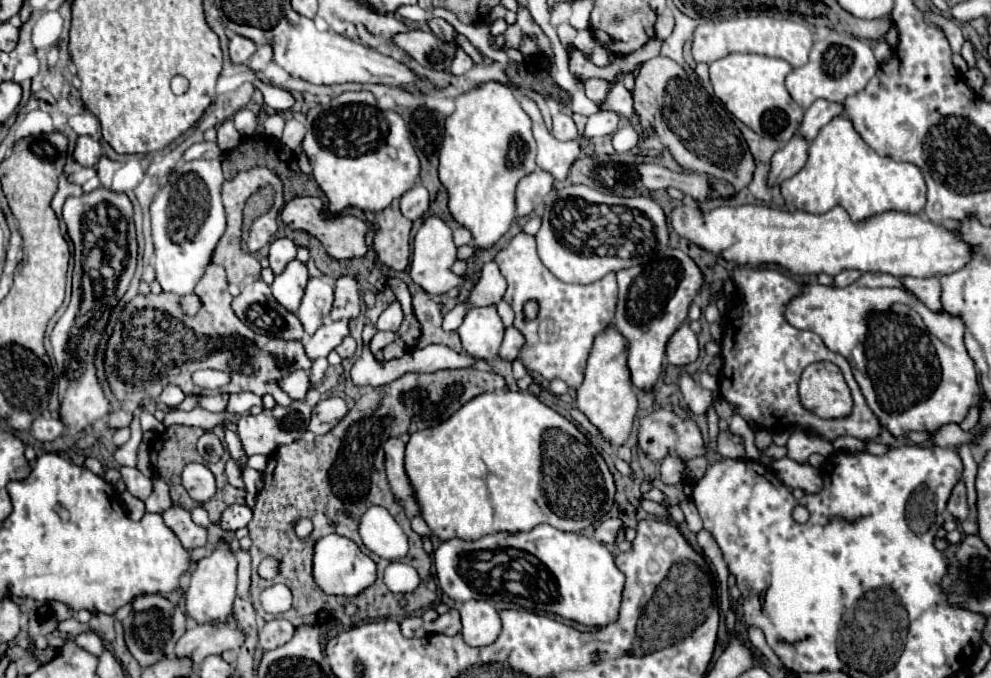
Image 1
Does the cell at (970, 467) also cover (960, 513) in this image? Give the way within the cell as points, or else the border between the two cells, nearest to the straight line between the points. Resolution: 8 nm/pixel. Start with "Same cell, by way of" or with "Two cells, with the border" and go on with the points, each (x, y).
Two cells, with the border (961, 481), (965, 483), (965, 487), (967, 490), (967, 503), (971, 515)

